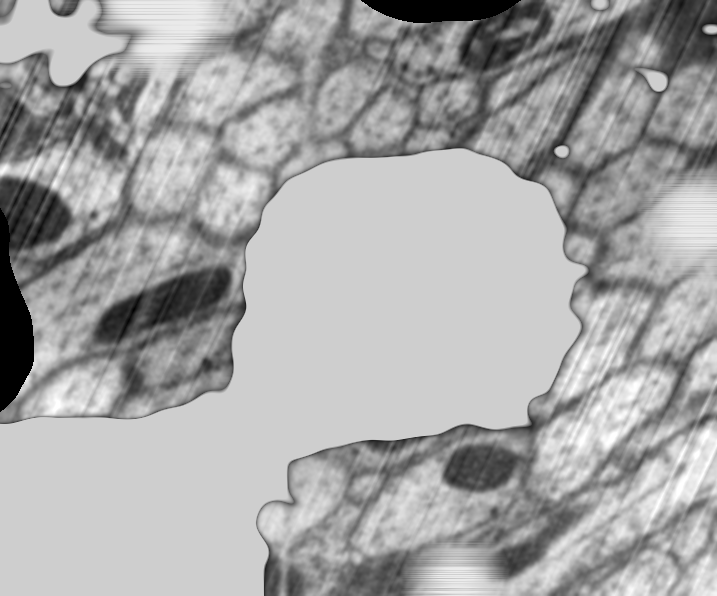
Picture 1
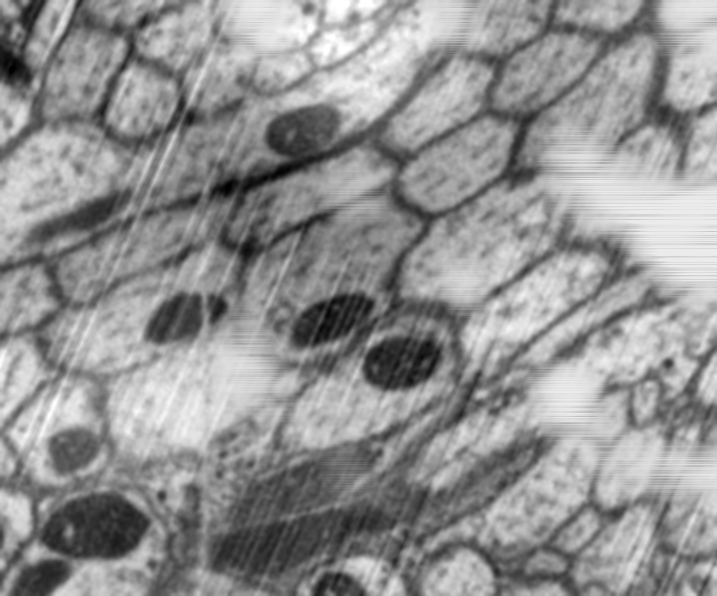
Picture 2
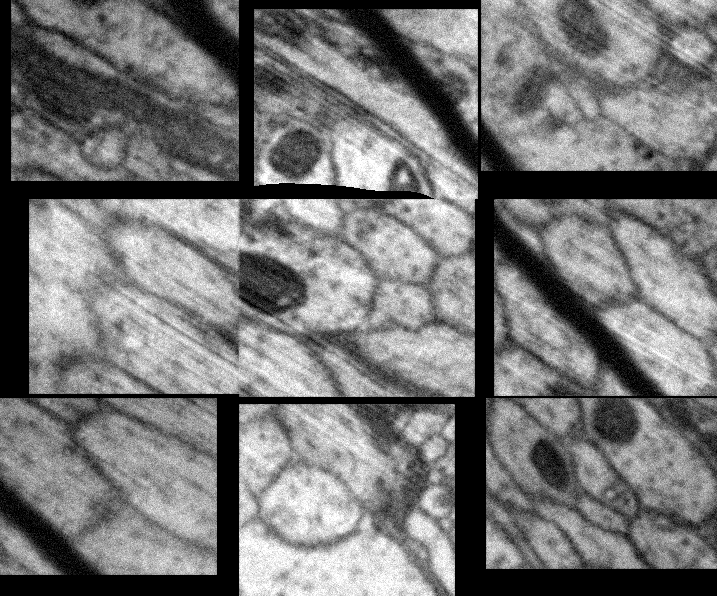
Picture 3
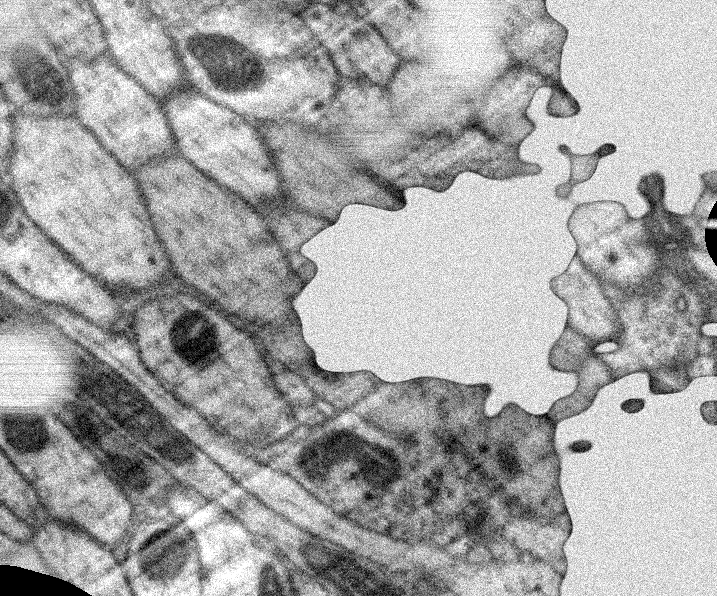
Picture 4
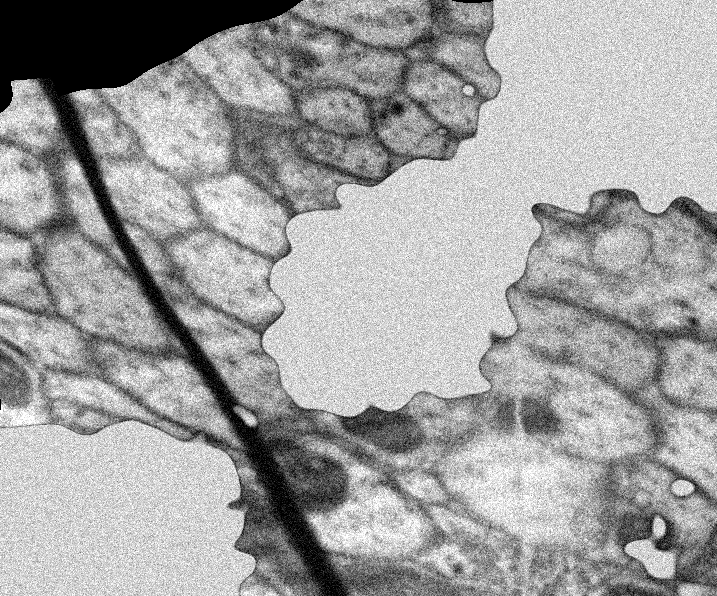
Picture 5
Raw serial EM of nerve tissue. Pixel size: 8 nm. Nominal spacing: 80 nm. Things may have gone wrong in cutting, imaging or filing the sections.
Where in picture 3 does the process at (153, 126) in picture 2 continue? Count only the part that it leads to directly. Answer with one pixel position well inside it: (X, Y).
(310, 506)

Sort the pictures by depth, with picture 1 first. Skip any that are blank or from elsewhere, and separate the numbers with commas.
1, 2, 5, 3, 4

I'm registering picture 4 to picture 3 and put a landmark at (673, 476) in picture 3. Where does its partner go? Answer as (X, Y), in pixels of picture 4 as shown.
(86, 500)

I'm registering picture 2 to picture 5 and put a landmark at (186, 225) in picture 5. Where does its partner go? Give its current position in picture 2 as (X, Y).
(515, 96)

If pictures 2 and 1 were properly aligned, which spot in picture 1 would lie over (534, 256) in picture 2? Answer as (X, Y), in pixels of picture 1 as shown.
(622, 359)

